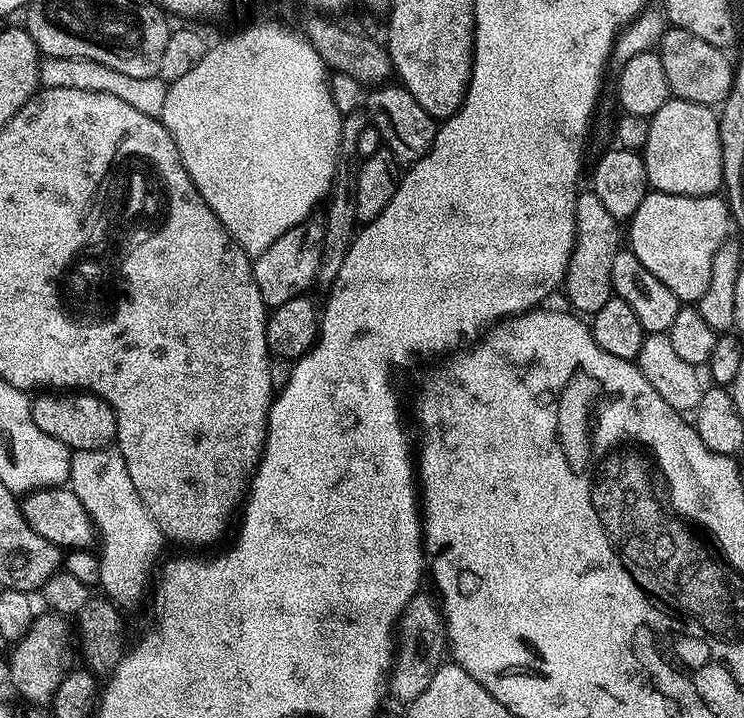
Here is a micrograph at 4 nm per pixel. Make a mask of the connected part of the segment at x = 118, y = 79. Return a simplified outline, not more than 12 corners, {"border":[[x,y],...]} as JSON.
{"border":[[44,56],[45,88],[114,94],[157,118],[168,84],[160,76],[130,78],[102,62]]}

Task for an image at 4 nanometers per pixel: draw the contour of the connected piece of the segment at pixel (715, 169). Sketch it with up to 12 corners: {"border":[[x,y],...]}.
{"border":[[670,98],[650,117],[648,183],[715,196],[724,183],[720,121]]}

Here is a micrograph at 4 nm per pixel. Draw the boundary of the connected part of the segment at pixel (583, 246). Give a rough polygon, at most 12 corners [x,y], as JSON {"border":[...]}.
{"border":[[591,190],[576,197],[562,293],[580,314],[613,299],[622,228]]}

